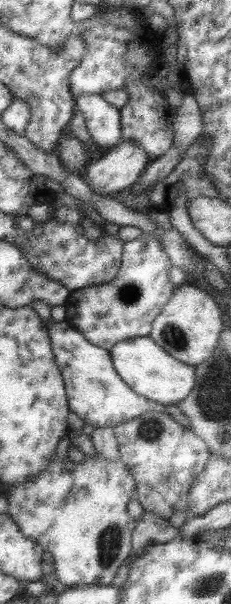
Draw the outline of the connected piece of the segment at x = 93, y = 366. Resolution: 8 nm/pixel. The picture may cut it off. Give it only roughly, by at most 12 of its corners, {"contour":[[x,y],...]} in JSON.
{"contour":[[43,322],[69,411],[113,428],[162,405],[118,377],[108,350]]}

